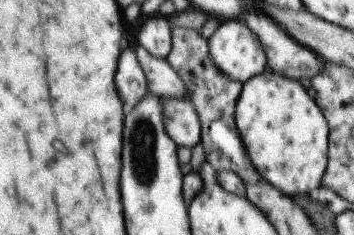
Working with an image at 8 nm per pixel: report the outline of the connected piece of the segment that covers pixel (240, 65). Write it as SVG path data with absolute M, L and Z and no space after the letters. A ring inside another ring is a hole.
M242 19L220 21L207 44L213 64L219 72L231 80L243 84L247 79L262 73L267 68L267 59L261 43Z

